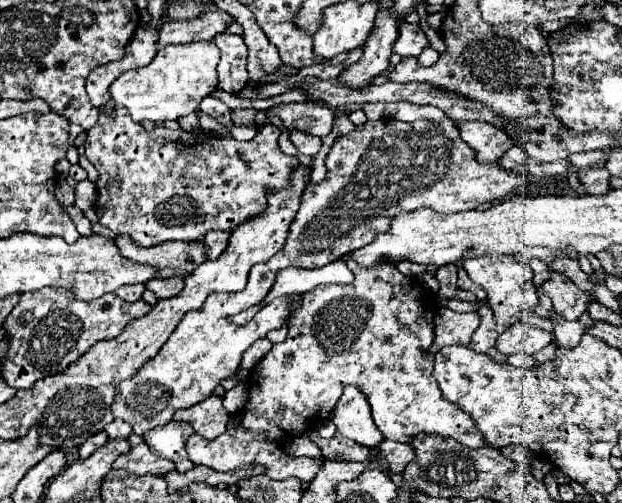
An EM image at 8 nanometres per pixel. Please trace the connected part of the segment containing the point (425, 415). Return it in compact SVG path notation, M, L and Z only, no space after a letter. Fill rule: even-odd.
M391 263L371 269L351 265L351 269L355 273L353 283L319 285L303 295L303 307L297 309L289 319L287 339L273 345L271 351L253 367L251 375L255 377L249 381L249 401L237 415L233 415L237 421L231 419L227 431L211 441L199 437L197 433L187 439L187 453L195 465L205 465L215 471L253 469L261 465L265 475L271 479L297 477L301 481L311 481L321 469L323 461L311 457L291 457L285 449L285 441L305 433L307 427L327 421L347 385L355 385L361 393L365 393L373 409L375 425L385 439L409 443L415 433L429 433L453 437L471 449L483 447L483 435L469 415L443 399L433 377L433 359L425 357L425 351L433 343L433 317L437 311L433 293L423 287L419 279L401 275Z

